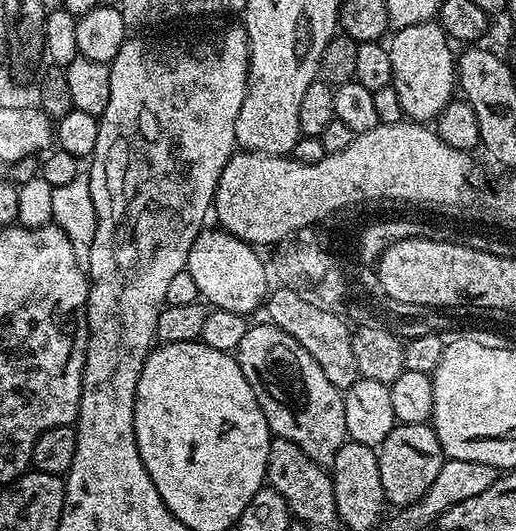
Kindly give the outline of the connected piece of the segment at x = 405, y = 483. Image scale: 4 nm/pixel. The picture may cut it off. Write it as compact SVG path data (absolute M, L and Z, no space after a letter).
M400 423L387 432L387 440L383 440L377 450L379 460L379 480L383 480L385 501L390 507L400 508L415 504L431 488L435 476L439 476L439 468L443 468L446 457L439 444L437 434L432 425Z

